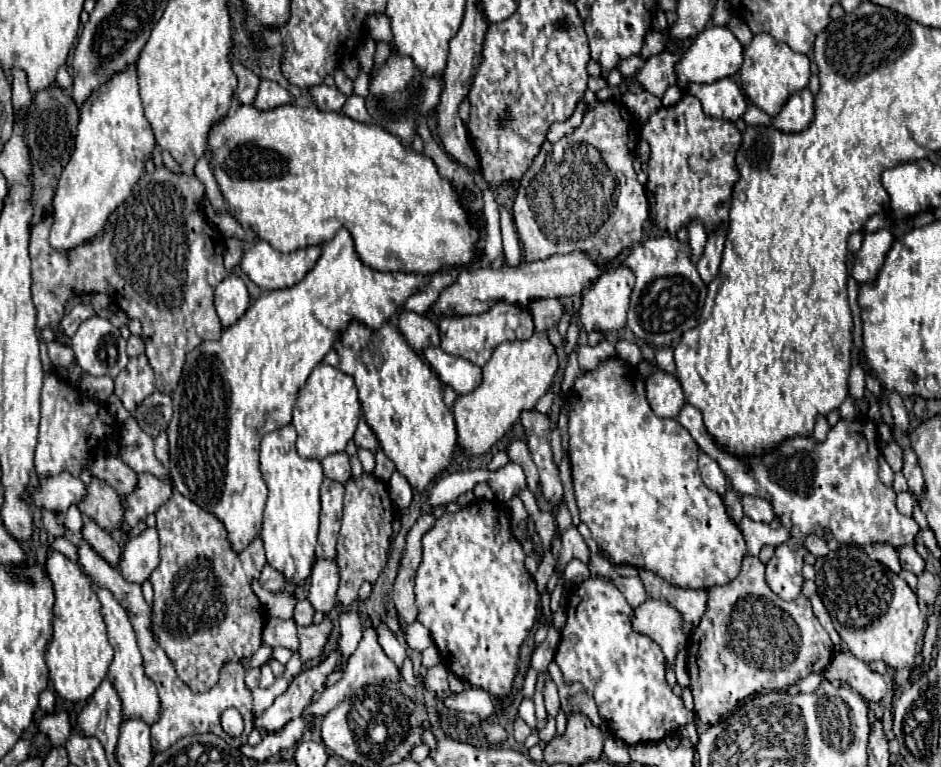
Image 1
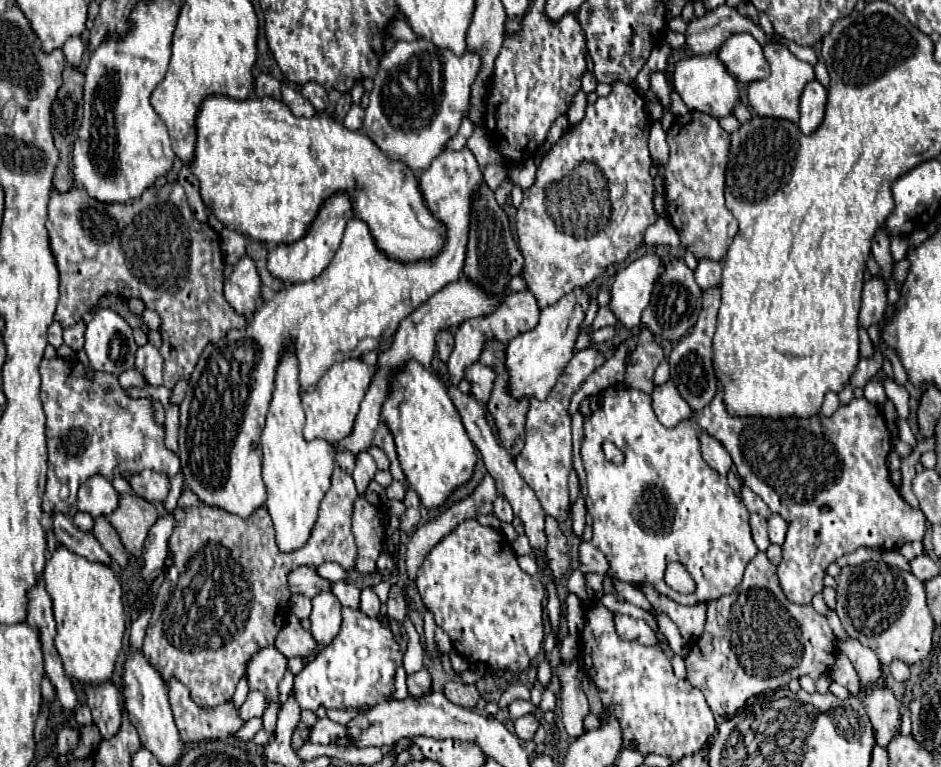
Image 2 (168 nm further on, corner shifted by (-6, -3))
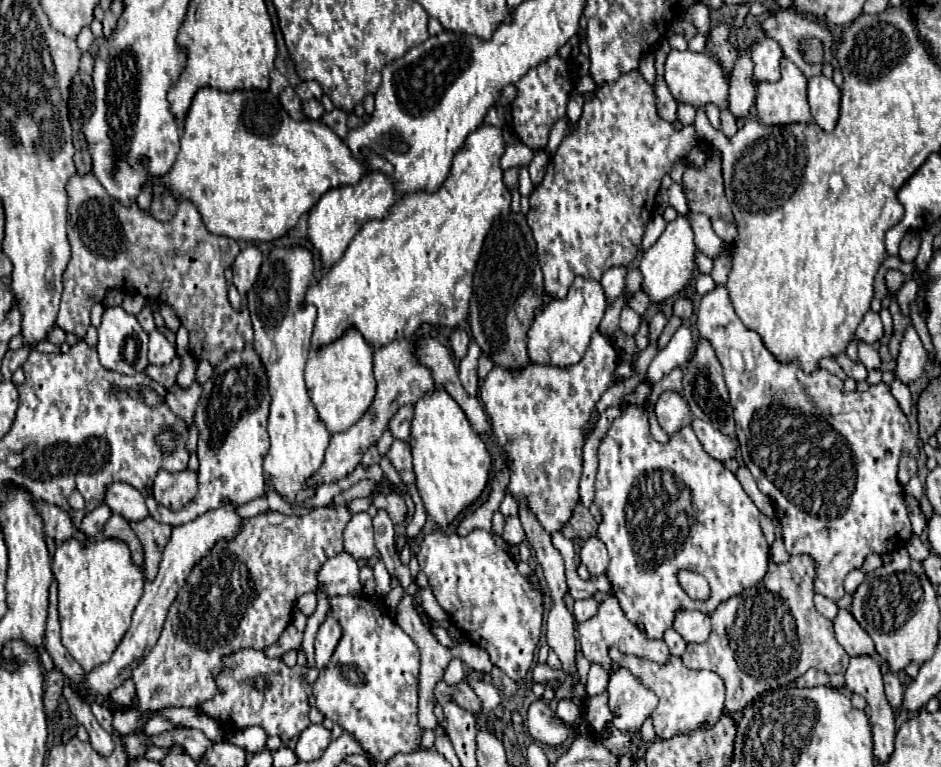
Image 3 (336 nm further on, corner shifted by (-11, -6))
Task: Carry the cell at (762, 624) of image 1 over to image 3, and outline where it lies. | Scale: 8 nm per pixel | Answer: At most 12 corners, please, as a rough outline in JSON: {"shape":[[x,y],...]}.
{"shape":[[812,556],[710,614],[688,668],[726,684],[726,710],[850,656],[812,602]]}

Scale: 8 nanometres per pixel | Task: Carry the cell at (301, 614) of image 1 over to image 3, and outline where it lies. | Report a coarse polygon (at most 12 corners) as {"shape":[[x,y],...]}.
{"shape":[[302,594],[298,608],[304,616],[314,614],[316,594]]}

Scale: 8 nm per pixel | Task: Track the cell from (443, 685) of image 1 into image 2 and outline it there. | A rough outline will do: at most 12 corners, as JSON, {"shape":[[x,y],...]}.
{"shape":[[445,683],[445,697],[473,709],[479,699],[475,685]]}

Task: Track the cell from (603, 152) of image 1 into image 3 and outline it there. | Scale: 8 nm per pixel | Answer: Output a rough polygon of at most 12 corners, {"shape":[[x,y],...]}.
{"shape":[[638,70],[596,86],[526,218],[546,292],[636,260],[696,144]]}

